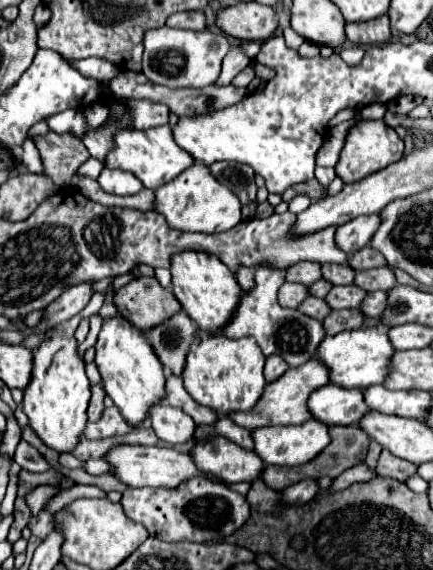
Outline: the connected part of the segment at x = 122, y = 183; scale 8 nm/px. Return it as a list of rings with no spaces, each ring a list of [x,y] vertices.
[[[103,167],[97,181],[105,193],[113,195],[135,195],[143,189],[143,183],[137,177],[131,177],[131,173],[123,173],[119,169]]]

